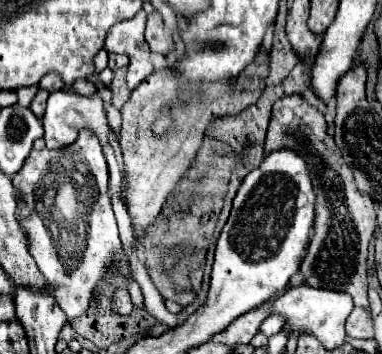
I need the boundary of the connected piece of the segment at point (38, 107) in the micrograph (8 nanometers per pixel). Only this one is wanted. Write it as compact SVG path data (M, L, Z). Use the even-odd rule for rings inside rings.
M39 90L37 92L37 96L33 98L33 102L31 102L31 112L37 116L37 118L41 118L43 116L43 112L45 112L45 102L47 102L47 96L49 96L49 92L45 92L45 90Z

